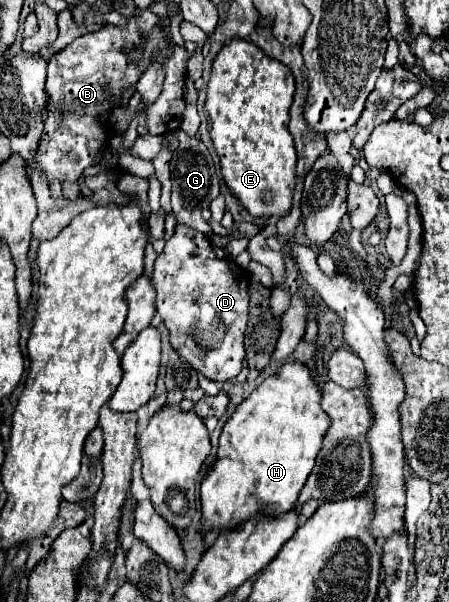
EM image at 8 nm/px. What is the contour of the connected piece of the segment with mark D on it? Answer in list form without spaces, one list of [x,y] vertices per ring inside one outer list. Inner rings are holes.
[[[178,225],[174,235],[166,241],[164,251],[158,255],[150,281],[156,289],[156,309],[170,329],[170,343],[174,351],[210,381],[224,383],[234,379],[240,373],[246,355],[244,333],[248,323],[248,273],[230,259],[216,259],[212,243],[204,233]]]

